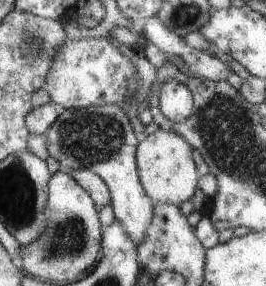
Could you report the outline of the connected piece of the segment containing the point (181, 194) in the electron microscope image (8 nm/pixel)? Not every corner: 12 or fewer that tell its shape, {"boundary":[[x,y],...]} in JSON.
{"boundary":[[158,128],[140,139],[139,180],[154,202],[180,207],[200,177],[189,142]]}

